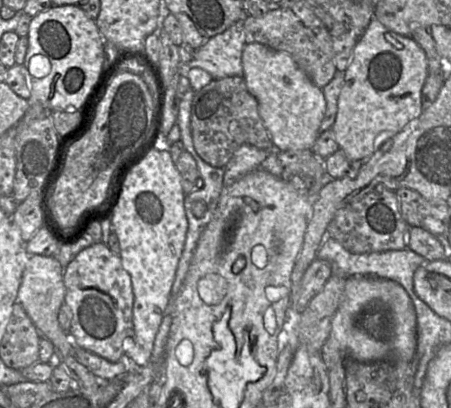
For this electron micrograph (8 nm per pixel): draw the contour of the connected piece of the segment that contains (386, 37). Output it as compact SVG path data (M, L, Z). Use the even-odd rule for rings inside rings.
M374 17L355 45L344 72L337 115L331 129L350 160L369 158L383 141L422 112L422 88L428 76L426 53L411 37L388 31Z

